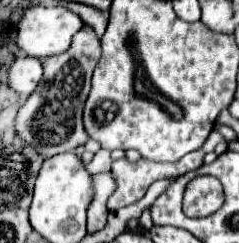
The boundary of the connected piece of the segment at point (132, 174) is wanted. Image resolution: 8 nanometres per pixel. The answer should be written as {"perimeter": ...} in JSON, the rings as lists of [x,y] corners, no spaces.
{"perimeter":[[[213,130],[211,136],[207,138],[207,142],[205,142],[199,150],[191,152],[189,156],[183,156],[183,158],[181,158],[179,162],[175,162],[175,164],[159,164],[159,162],[149,162],[149,160],[143,160],[143,158],[141,158],[139,162],[135,162],[135,164],[131,164],[131,162],[127,162],[127,160],[117,160],[117,162],[113,162],[113,164],[111,164],[111,172],[113,172],[113,180],[115,180],[117,188],[115,188],[115,192],[113,192],[113,194],[109,196],[109,200],[107,200],[107,210],[109,210],[109,212],[115,212],[115,210],[119,210],[119,208],[125,208],[125,206],[135,204],[137,200],[141,200],[141,198],[145,196],[147,188],[149,188],[155,180],[159,180],[159,178],[169,178],[171,174],[185,174],[185,172],[189,172],[189,170],[197,170],[197,168],[203,164],[205,154],[213,152],[219,142],[223,142],[223,138],[221,138],[221,134],[219,134],[217,130]]]}

